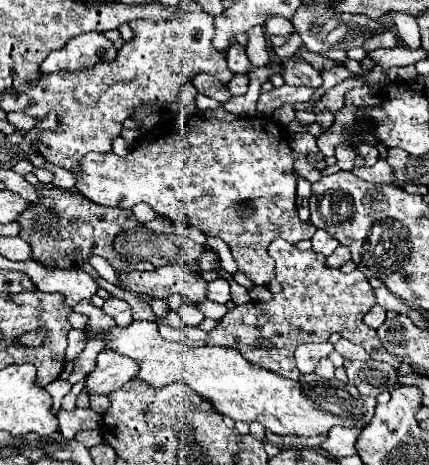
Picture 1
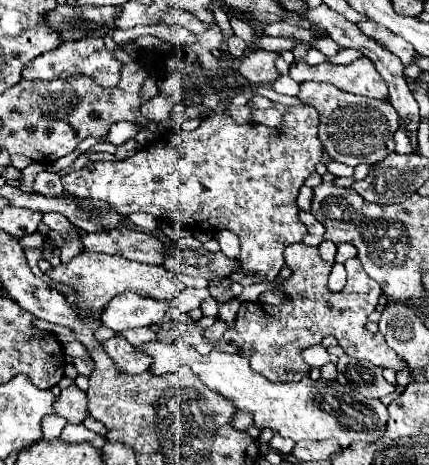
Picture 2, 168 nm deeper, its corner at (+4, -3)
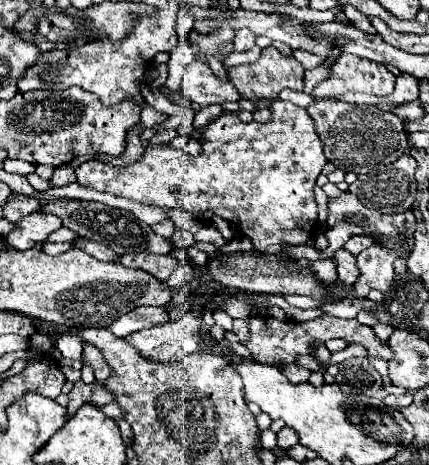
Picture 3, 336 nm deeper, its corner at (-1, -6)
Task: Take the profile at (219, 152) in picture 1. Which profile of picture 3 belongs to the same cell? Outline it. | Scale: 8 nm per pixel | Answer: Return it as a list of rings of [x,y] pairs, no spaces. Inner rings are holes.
[[[273,100],[271,120],[267,124],[241,122],[237,114],[223,114],[201,130],[203,154],[189,156],[185,150],[177,150],[171,144],[149,146],[141,160],[129,166],[111,166],[99,160],[83,162],[77,170],[77,182],[95,190],[123,196],[139,204],[159,208],[183,208],[197,214],[203,220],[203,212],[211,210],[215,216],[231,222],[239,232],[253,240],[255,250],[265,254],[283,256],[283,244],[305,244],[313,238],[317,226],[317,204],[313,198],[313,186],[321,174],[327,158],[323,156],[321,140],[311,124],[311,116],[305,108],[291,102]]]

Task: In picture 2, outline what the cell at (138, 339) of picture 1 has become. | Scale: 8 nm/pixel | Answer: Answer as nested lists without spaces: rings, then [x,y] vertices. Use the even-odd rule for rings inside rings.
[[[182,324],[166,331],[167,334],[179,334],[175,342],[168,344],[162,341],[148,341],[136,345],[134,349],[152,357],[152,365],[148,369],[152,375],[176,373],[178,367],[186,365],[208,389],[232,401],[236,409],[250,411],[256,427],[272,429],[274,433],[278,431],[282,437],[292,437],[294,441],[322,441],[334,437],[344,449],[350,447],[350,443],[354,441],[370,443],[382,437],[382,429],[386,429],[386,405],[380,399],[358,397],[358,393],[350,393],[346,385],[328,379],[314,381],[310,377],[304,377],[298,383],[272,383],[260,373],[252,371],[246,357],[222,353],[224,351],[212,351],[215,344],[203,338],[203,331],[204,329],[197,325]]]

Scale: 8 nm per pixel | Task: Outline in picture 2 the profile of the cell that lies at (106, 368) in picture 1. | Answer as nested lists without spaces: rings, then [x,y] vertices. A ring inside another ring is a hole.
[[[120,335],[104,341],[104,349],[106,349],[106,355],[114,361],[114,367],[118,373],[136,375],[136,373],[148,371],[150,367],[150,357],[142,353],[134,353],[134,347]]]

